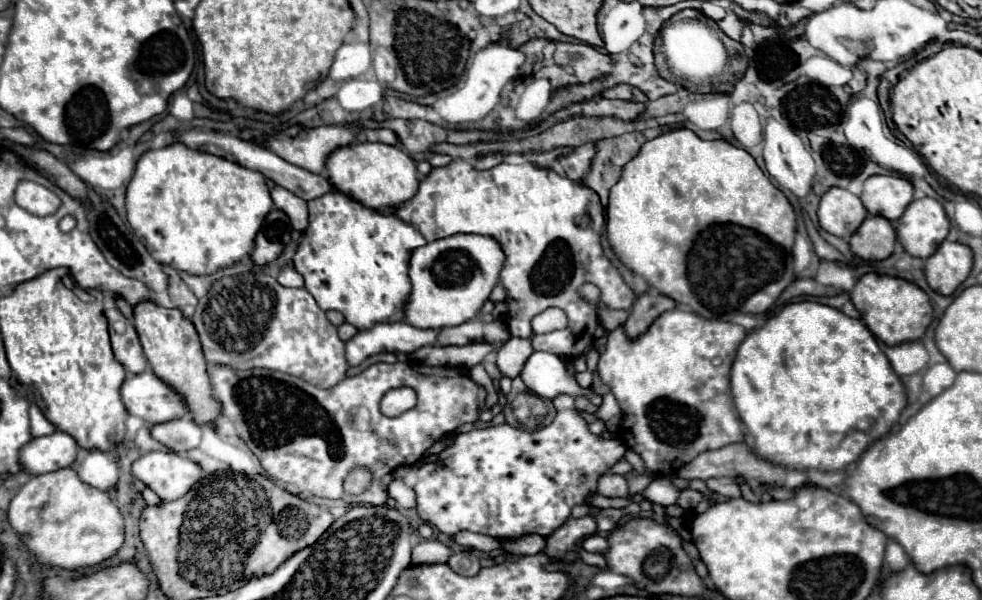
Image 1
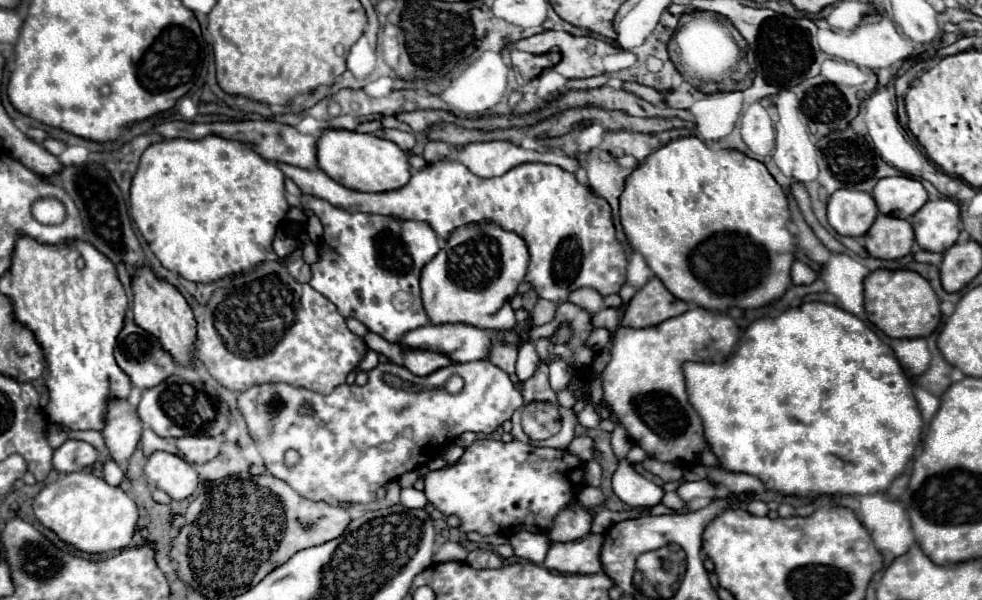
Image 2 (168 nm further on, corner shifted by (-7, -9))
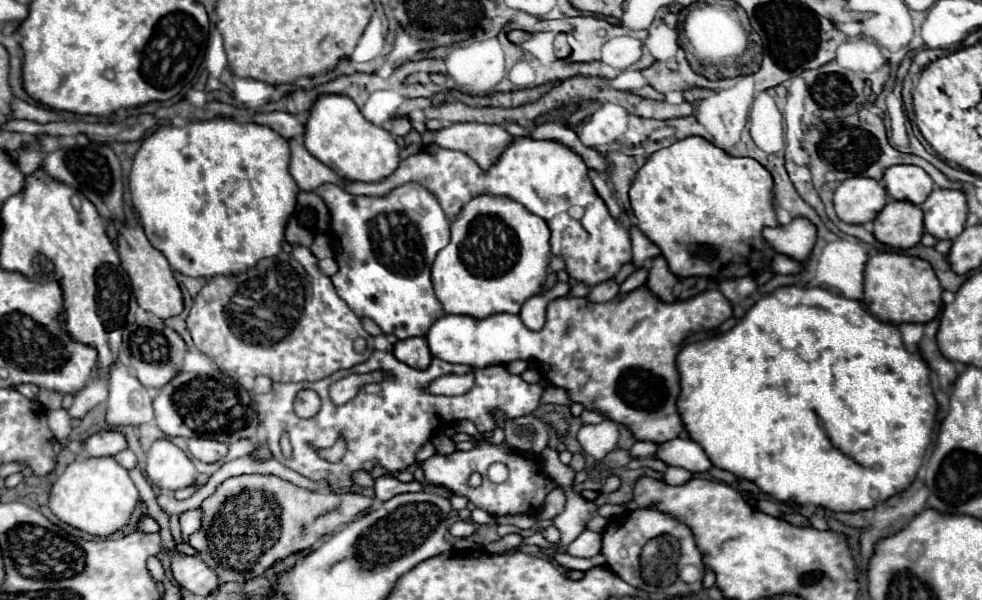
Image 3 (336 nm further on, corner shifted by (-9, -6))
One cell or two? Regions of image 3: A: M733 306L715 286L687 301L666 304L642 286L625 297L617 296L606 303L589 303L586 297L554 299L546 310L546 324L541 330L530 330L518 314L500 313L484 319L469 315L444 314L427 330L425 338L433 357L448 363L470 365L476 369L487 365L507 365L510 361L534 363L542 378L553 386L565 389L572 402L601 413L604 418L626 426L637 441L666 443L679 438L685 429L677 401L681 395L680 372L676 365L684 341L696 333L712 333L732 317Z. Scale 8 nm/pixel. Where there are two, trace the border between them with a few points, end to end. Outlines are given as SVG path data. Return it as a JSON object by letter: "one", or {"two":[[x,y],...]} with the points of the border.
{"A":"one"}

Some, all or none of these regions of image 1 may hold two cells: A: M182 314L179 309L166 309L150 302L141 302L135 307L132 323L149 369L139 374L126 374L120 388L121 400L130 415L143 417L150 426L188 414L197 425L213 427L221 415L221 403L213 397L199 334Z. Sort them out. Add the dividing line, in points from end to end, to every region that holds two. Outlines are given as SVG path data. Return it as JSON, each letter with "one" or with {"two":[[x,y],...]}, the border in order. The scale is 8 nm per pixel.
{"A":{"two":[[149,369],[181,397],[189,414]]}}

